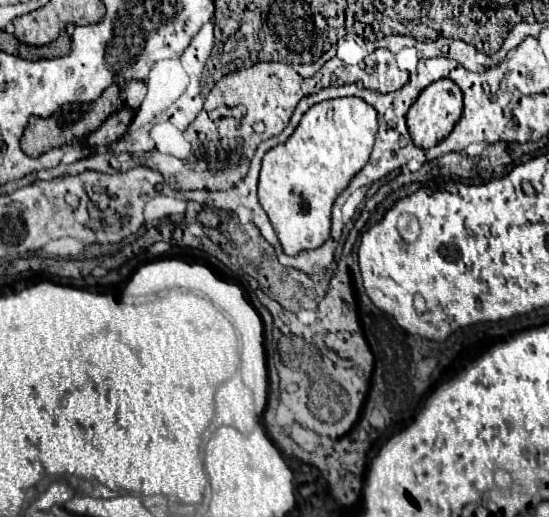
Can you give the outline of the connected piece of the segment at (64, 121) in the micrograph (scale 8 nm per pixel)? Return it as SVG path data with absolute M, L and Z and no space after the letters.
M113 84L103 92L103 96L99 100L95 100L91 104L67 104L67 106L59 108L59 112L55 112L47 120L33 116L21 138L21 150L25 154L29 154L31 158L37 158L53 148L61 148L63 144L73 144L75 140L81 140L83 136L95 132L111 114L115 114L117 110L123 110L123 108L125 108L125 102L121 98L121 90L117 84Z

